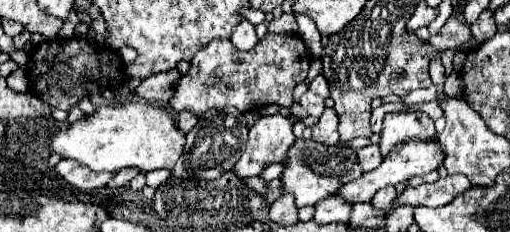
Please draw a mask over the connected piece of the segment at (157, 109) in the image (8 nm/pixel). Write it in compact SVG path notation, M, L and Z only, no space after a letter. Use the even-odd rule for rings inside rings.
M129 102L121 106L97 106L93 114L85 114L77 122L69 124L65 130L55 130L47 138L49 150L53 154L59 154L61 158L75 160L91 170L107 170L107 172L117 172L121 168L133 166L143 172L151 172L157 168L173 168L179 154L183 152L185 146L185 136L177 130L175 120L169 116L169 112L163 106L149 104L149 102Z

